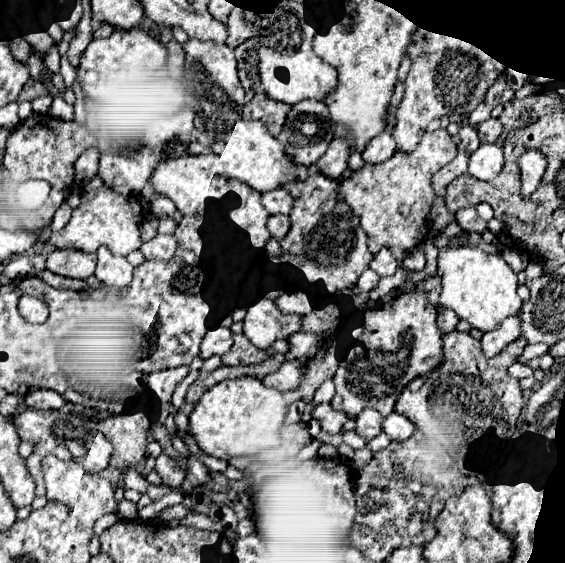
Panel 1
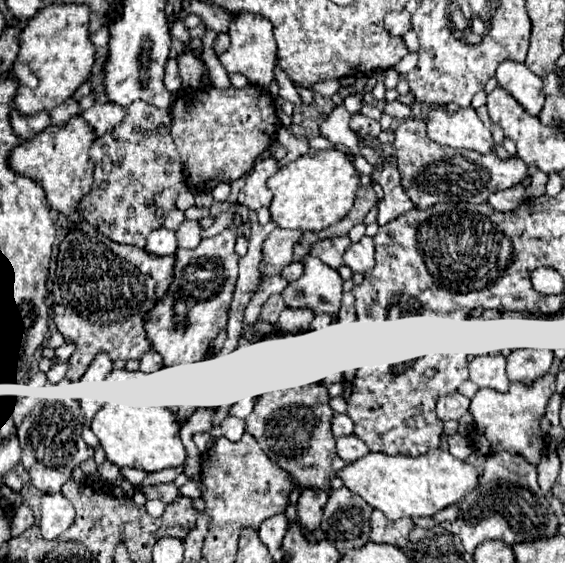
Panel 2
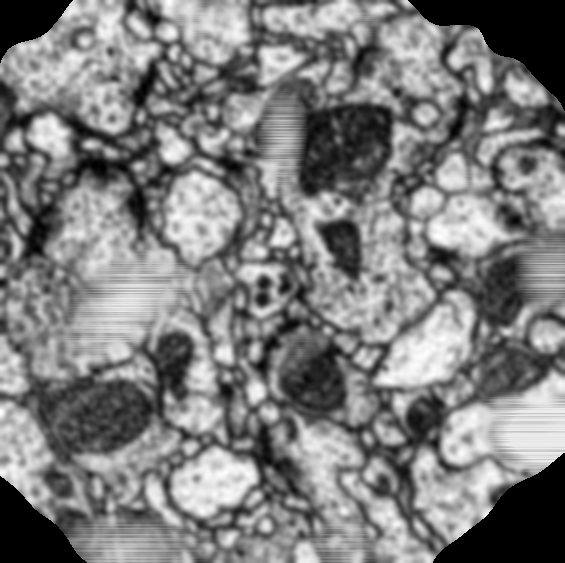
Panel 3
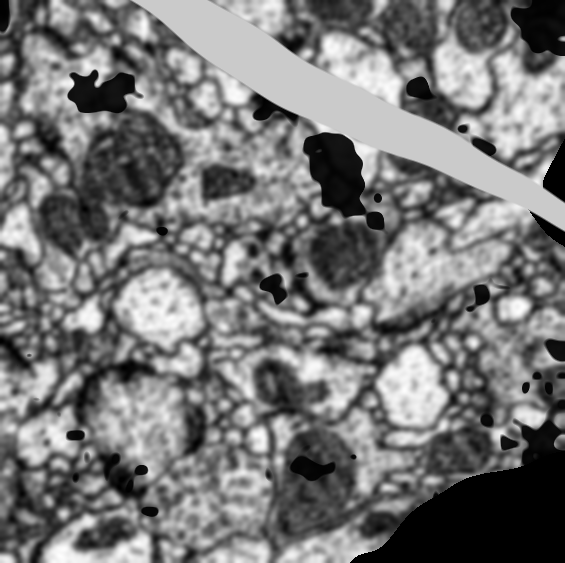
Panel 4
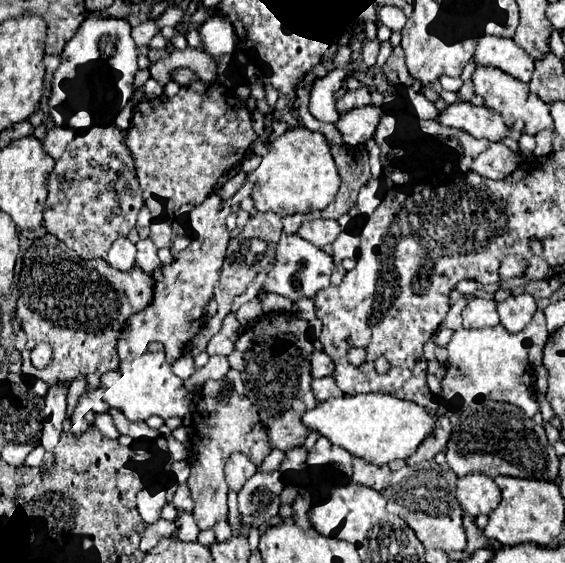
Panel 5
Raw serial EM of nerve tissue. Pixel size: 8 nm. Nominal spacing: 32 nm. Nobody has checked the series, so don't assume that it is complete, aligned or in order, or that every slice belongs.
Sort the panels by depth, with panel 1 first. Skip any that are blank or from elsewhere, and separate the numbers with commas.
1, 2, 4, 3, 5

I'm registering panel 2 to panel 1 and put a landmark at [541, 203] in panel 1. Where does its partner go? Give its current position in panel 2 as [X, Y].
[103, 534]

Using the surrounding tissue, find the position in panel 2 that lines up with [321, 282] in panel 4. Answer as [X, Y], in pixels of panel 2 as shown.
[276, 403]

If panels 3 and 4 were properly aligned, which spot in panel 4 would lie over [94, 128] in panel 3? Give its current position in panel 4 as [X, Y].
[44, 391]

